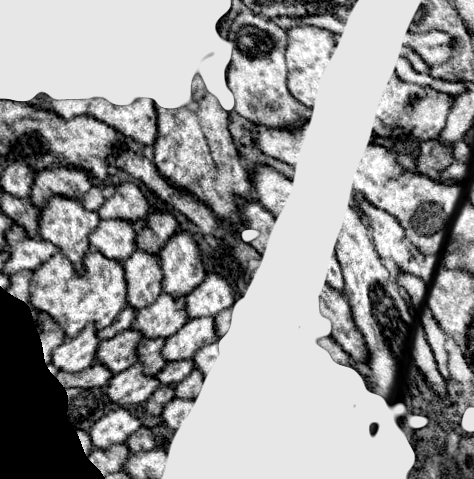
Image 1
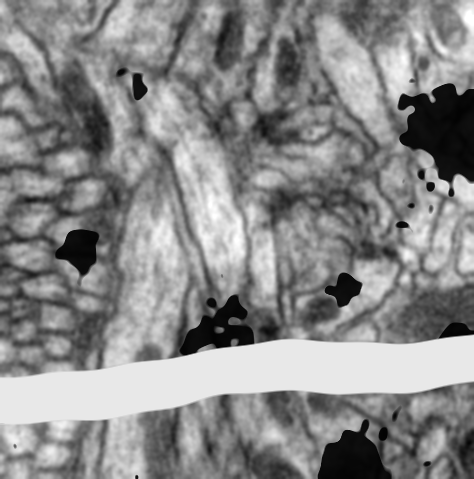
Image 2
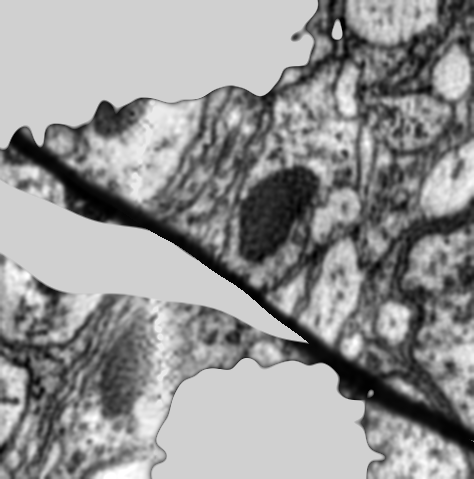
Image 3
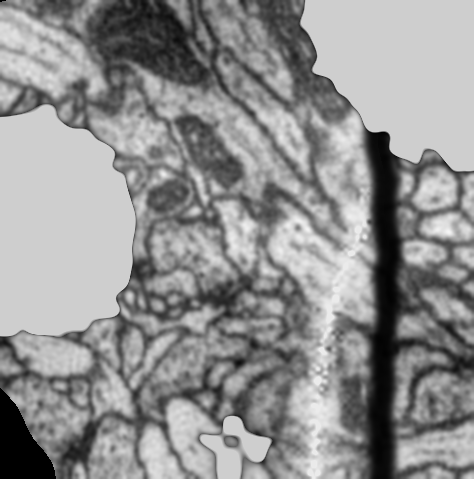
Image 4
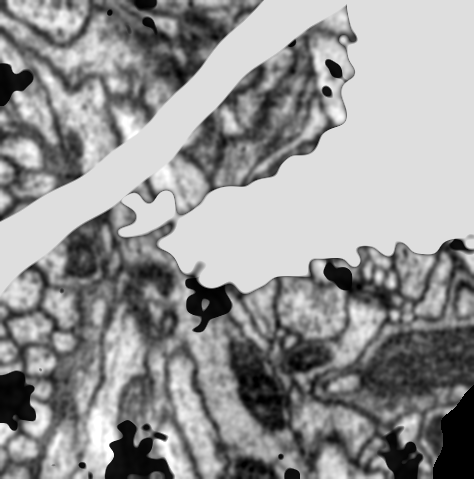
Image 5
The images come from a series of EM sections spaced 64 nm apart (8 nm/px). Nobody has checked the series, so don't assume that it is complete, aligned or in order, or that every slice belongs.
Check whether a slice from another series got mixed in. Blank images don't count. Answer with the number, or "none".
3

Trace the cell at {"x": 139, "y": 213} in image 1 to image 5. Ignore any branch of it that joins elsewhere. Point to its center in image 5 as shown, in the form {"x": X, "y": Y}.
{"x": 27, "y": 155}

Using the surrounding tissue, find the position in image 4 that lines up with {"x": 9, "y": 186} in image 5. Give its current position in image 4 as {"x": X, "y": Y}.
{"x": 429, "y": 213}

